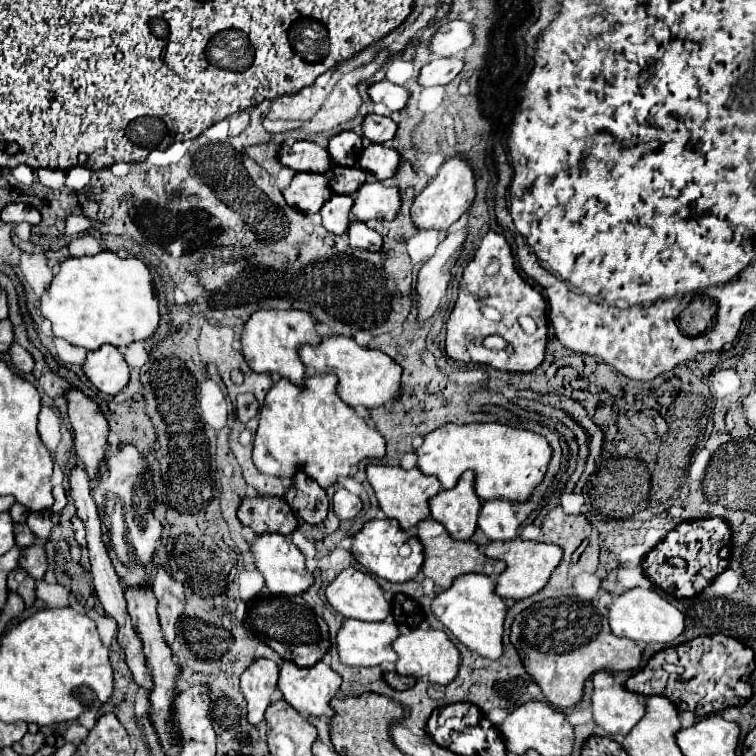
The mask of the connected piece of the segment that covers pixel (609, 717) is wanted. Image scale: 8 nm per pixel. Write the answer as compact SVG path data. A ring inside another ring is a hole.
M597 671L593 677L593 721L607 733L627 735L645 715L643 697L619 685L611 673Z

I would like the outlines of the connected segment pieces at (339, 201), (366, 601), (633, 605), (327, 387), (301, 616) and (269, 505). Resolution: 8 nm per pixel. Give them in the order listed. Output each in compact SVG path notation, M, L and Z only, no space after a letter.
M333 193L333 197L329 197L329 203L325 203L325 207L321 207L321 211L319 211L321 225L335 235L345 233L345 229L349 225L351 207L353 207L353 199L349 195Z
M353 567L343 569L327 585L325 597L337 613L349 619L383 621L391 611L377 581Z
M635 587L613 597L613 603L609 605L611 631L617 637L627 637L639 643L669 643L683 633L683 627L685 627L683 621L685 621L683 613L677 607L673 607L655 591L643 589L643 587Z
M311 375L305 379L303 387L297 387L289 379L281 377L269 389L265 403L259 413L259 429L253 441L253 463L261 473L275 477L291 477L303 463L303 471L311 475L323 489L333 485L337 477L347 477L351 467L355 467L361 459L373 457L381 459L385 455L385 439L379 431L363 417L359 417L347 403L343 403L337 393L337 377L335 375Z
M259 595L247 609L247 627L263 643L267 643L281 659L293 661L299 667L315 665L329 649L327 623L303 601L303 597L285 595Z
M273 495L243 497L237 509L237 517L243 525L249 525L255 533L281 533L289 535L297 529L297 519L293 509L283 499L273 499Z

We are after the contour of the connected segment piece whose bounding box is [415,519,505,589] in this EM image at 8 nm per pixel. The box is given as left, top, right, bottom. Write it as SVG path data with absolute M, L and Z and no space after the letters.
M425 519L417 525L417 531L415 531L417 539L421 541L421 545L425 547L425 563L423 563L423 575L427 579L431 579L437 587L441 589L447 589L453 579L461 573L481 573L481 575L487 575L487 577L497 577L503 569L505 569L505 563L497 561L497 559L489 559L481 547L477 547L473 541L455 541L449 537L449 533L445 531L445 527L433 519Z

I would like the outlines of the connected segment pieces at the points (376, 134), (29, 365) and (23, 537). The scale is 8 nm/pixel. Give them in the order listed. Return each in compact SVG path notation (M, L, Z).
M371 113L363 119L361 131L363 131L363 137L367 137L367 141L371 141L371 143L387 143L395 137L397 123L393 123L389 117Z
M13 343L13 345L11 345L9 355L11 355L11 363L13 363L19 371L31 373L31 369L33 369L33 359L31 359L31 355L29 355L19 343Z
M13 523L15 529L15 543L19 547L29 547L35 543L35 533L27 527L27 523Z

